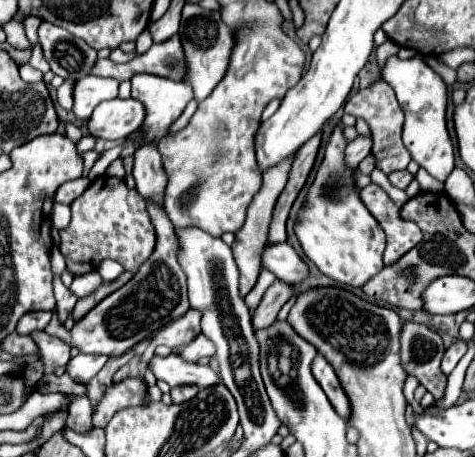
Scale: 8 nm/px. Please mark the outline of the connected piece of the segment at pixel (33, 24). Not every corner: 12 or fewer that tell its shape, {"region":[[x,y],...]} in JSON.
{"region":[[29,16],[24,20],[27,39],[37,45],[37,29],[41,19]]}

